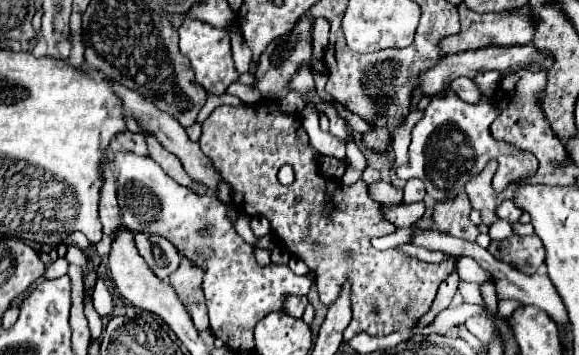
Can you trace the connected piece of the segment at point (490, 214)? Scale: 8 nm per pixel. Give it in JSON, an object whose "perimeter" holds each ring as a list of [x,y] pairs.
{"perimeter":[[[488,162],[488,166],[484,166],[484,170],[480,174],[476,174],[476,178],[470,178],[468,186],[466,186],[466,194],[470,196],[472,208],[480,210],[482,222],[488,224],[488,226],[498,220],[498,216],[494,212],[496,206],[502,200],[512,200],[517,188],[514,184],[510,184],[505,191],[496,194],[494,188],[492,188],[492,176],[494,176],[496,168],[498,168],[496,162]]]}

